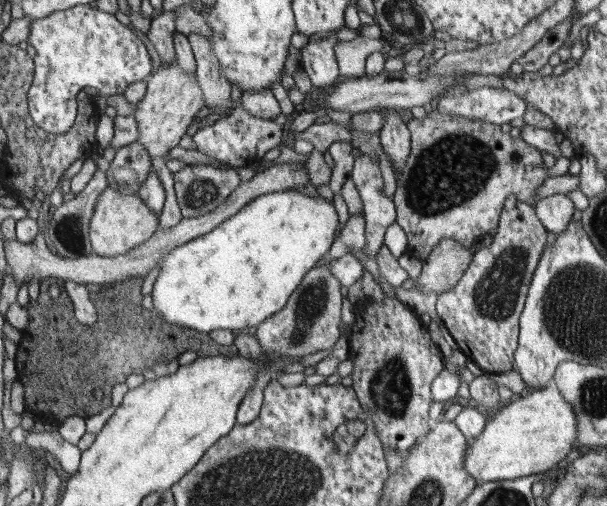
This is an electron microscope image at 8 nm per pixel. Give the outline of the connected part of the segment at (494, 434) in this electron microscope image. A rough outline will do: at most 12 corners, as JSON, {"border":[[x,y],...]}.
{"border":[[555,383],[511,398],[467,440],[479,483],[536,476],[572,456]]}

